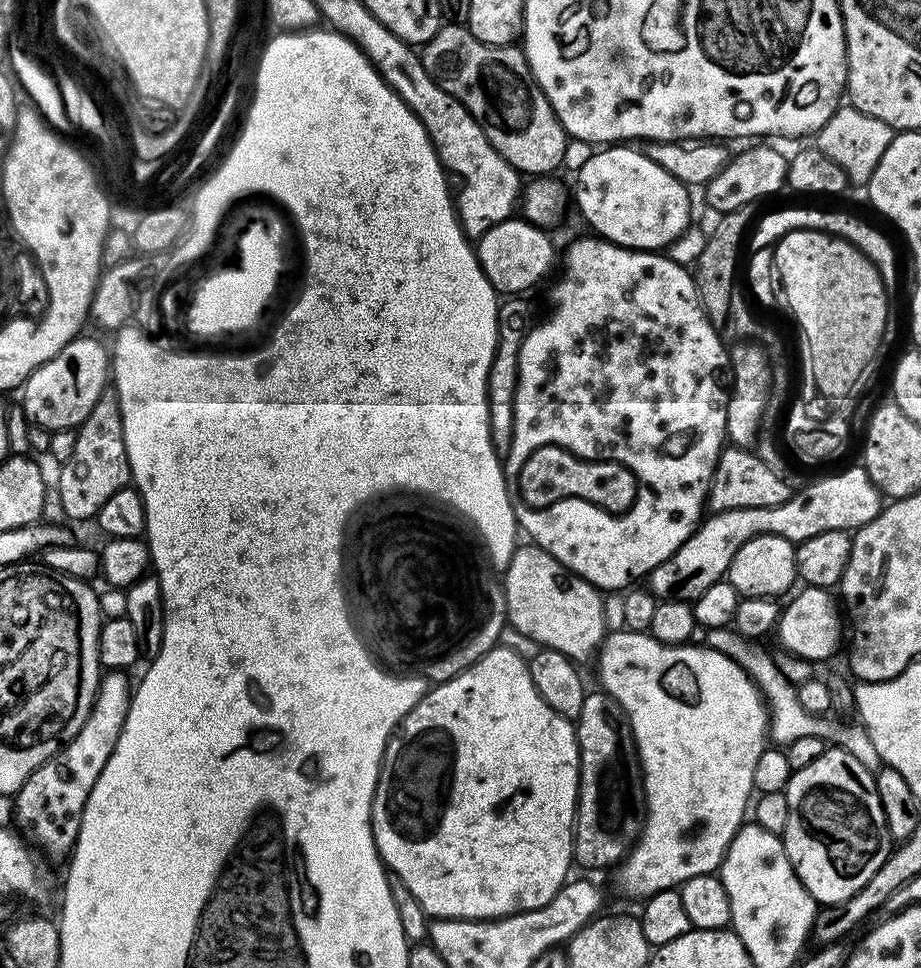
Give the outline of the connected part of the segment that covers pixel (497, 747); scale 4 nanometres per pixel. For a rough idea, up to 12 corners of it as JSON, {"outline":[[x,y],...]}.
{"outline":[[488,652],[388,741],[383,867],[428,918],[536,911],[580,751]]}

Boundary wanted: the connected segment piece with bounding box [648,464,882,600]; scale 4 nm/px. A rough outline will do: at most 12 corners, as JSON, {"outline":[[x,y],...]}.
{"outline":[[856,464],[782,506],[717,511],[649,573],[695,599],[752,536],[797,544],[872,521],[880,492]]}

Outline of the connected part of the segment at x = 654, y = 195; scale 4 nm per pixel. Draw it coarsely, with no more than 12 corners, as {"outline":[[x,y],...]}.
{"outline":[[643,151],[579,165],[593,233],[664,250],[690,225],[686,185]]}

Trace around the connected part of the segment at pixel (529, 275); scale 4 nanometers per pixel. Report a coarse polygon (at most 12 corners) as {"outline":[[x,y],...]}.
{"outline":[[509,218],[486,230],[474,251],[486,278],[504,268],[520,294],[544,276],[556,248],[543,227]]}

